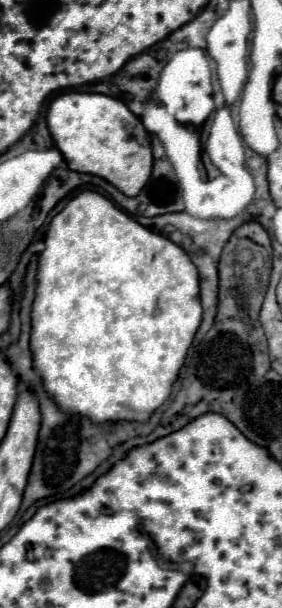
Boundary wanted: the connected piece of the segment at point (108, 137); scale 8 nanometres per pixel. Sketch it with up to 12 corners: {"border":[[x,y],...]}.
{"border":[[66,92],[48,130],[74,172],[136,196],[150,134],[104,94]]}

